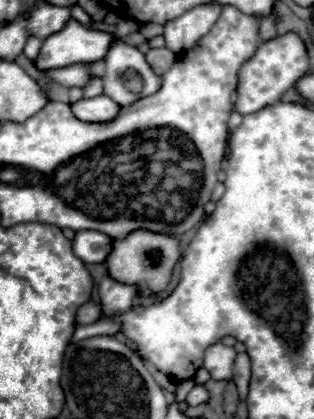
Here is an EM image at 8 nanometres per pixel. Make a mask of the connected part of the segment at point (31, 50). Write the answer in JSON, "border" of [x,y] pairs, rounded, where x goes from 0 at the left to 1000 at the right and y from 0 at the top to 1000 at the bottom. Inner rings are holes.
{"border":[[[96,81],[89,95],[83,95],[83,110],[76,110],[76,129],[83,129],[83,138],[108,148],[115,134],[121,134],[121,124],[127,124],[127,110],[134,110],[134,91]]]}

